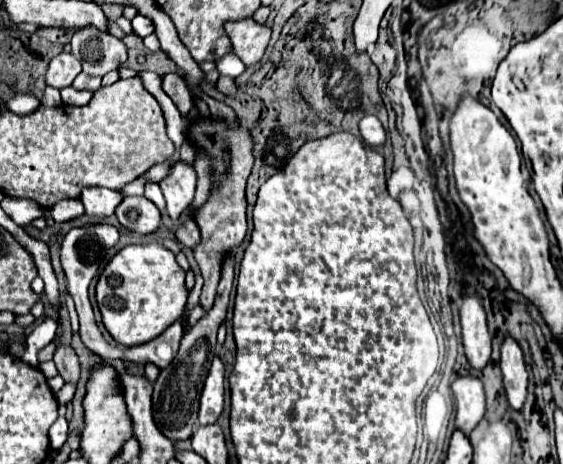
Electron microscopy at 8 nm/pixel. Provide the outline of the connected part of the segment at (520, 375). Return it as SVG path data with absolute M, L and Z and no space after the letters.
M506 337L502 343L502 357L500 367L504 375L504 389L506 397L512 409L520 411L526 399L526 387L528 387L528 371L524 365L524 355L518 343L512 337Z

